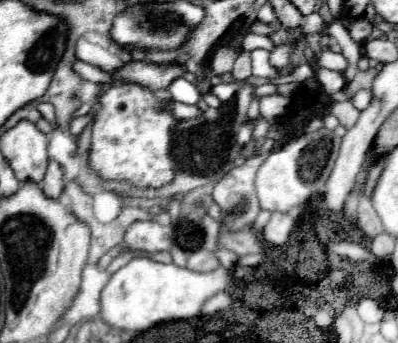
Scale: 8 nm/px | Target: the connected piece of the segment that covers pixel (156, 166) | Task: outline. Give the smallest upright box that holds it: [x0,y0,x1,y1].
[89,85,177,189]

